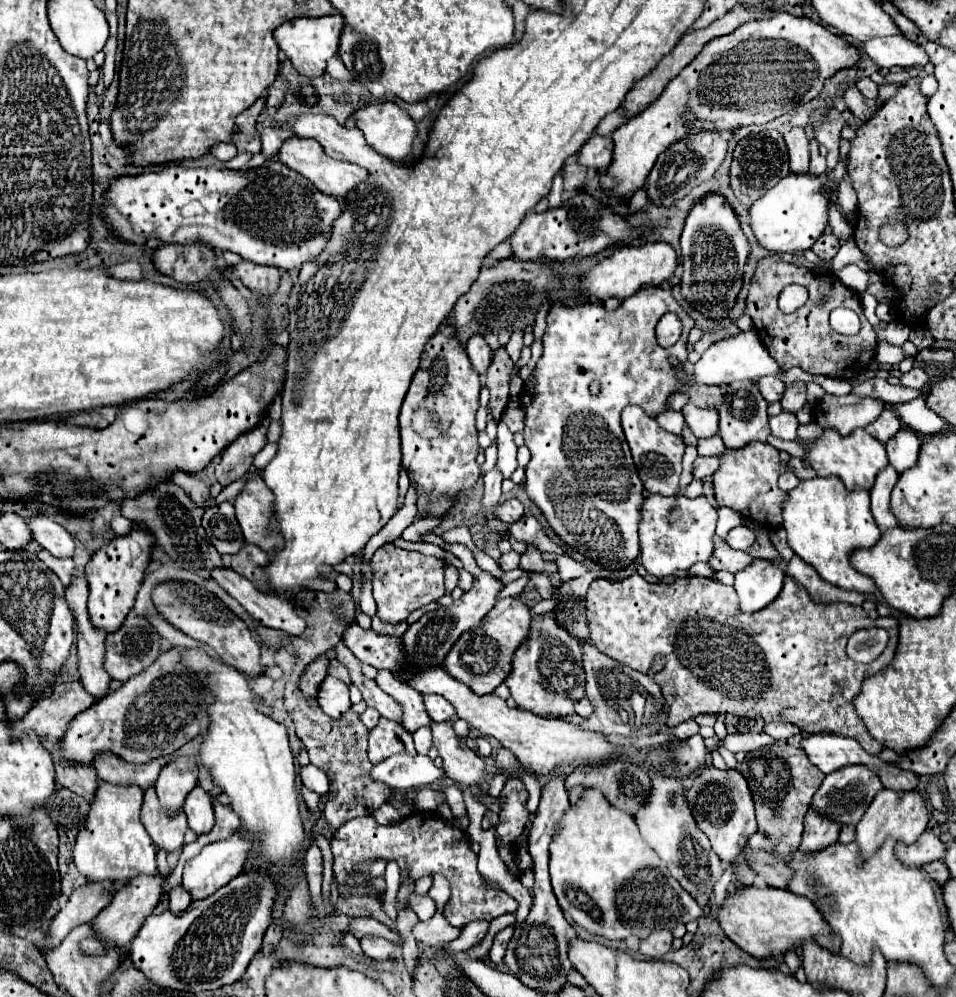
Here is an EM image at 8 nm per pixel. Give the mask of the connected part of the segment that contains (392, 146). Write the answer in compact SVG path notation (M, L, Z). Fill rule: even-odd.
M389 101L373 103L357 109L353 119L367 143L391 161L401 161L411 153L417 129L415 121L399 105Z

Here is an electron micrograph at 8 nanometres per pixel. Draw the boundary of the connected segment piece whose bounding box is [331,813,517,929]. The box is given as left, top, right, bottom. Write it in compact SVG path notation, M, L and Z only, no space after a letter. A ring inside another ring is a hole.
M437 813L411 815L389 827L375 823L373 817L351 819L345 825L341 825L341 829L335 831L335 837L331 841L331 851L335 855L333 873L335 873L335 879L339 881L339 893L343 897L349 897L349 895L363 897L365 893L385 891L385 879L381 877L371 879L371 887L365 887L365 889L361 887L355 891L345 889L345 881L351 877L349 873L353 873L361 861L371 861L381 857L385 861L395 859L399 867L407 869L409 877L415 881L425 875L443 873L451 883L451 901L445 905L445 919L457 929L463 929L471 921L491 922L503 914L517 911L517 901L513 897L509 897L505 891L487 889L483 885L483 879L477 871L477 855L469 849L467 833L443 821Z

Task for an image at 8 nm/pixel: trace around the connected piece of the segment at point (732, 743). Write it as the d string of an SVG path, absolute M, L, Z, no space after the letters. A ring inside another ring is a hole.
M729 733L723 739L725 749L729 749L731 753L737 753L737 751L745 751L747 753L747 751L753 751L757 747L771 745L771 743L783 743L783 741L775 741L767 733Z

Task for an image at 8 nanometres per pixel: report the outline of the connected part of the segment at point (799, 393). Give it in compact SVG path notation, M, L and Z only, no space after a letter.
M797 381L793 385L787 385L785 387L785 395L781 399L781 405L785 411L793 411L797 413L801 409L801 405L805 405L805 383L803 381Z

